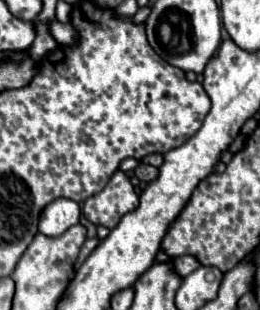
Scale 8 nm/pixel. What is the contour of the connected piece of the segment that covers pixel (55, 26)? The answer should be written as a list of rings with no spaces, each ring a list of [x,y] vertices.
[[[57,19],[49,23],[49,33],[59,45],[75,43],[75,29],[69,23],[59,23]]]

